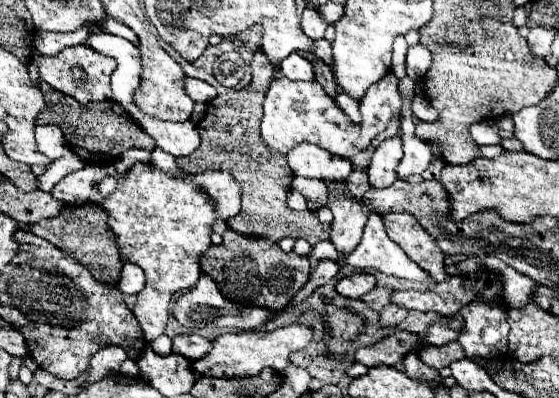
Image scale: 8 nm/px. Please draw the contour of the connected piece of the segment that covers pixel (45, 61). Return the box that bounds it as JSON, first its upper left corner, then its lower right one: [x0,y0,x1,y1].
[32,45,116,103]

